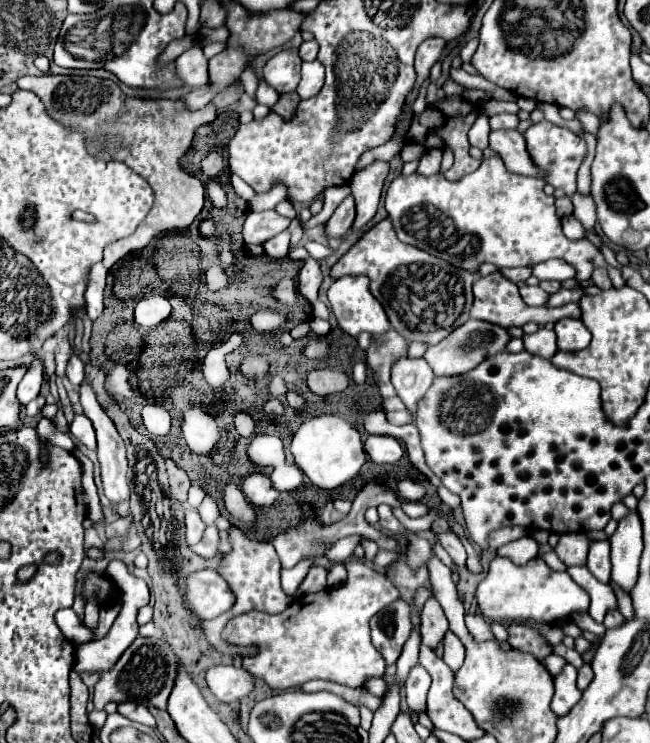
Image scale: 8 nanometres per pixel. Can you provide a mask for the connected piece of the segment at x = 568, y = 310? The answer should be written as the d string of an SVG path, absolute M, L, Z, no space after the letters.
M499 271L487 275L487 277L479 277L473 285L473 295L475 295L475 301L473 301L473 307L471 307L471 319L481 319L481 321L489 321L489 323L497 323L501 327L523 327L527 321L535 321L539 325L545 325L545 323L557 323L559 319L563 317L581 317L581 309L577 303L568 303L563 306L549 308L545 306L531 307L523 303L521 295L519 295L519 289L515 283L511 283L509 279L505 279Z

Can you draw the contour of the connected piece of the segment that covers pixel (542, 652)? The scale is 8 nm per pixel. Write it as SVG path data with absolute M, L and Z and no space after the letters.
M505 625L507 631L509 631L509 645L513 649L521 649L521 651L527 651L531 655L535 655L539 661L543 661L547 655L551 655L551 645L549 641L537 633L535 629L529 629L525 625Z

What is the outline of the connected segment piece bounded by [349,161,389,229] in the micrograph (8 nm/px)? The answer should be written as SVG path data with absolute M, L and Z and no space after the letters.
M375 161L353 175L349 183L357 205L357 217L355 217L353 229L361 229L367 221L373 219L379 207L379 199L381 199L381 191L387 175L389 175L389 163L385 161Z

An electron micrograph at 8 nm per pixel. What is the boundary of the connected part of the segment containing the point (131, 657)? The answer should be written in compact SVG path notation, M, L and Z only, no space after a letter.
M137 637L129 649L123 651L119 661L105 671L105 675L99 677L93 691L93 705L95 709L103 709L109 701L137 701L141 705L153 705L157 709L167 707L169 693L173 689L175 677L177 677L177 655L171 649L171 645L159 637Z

